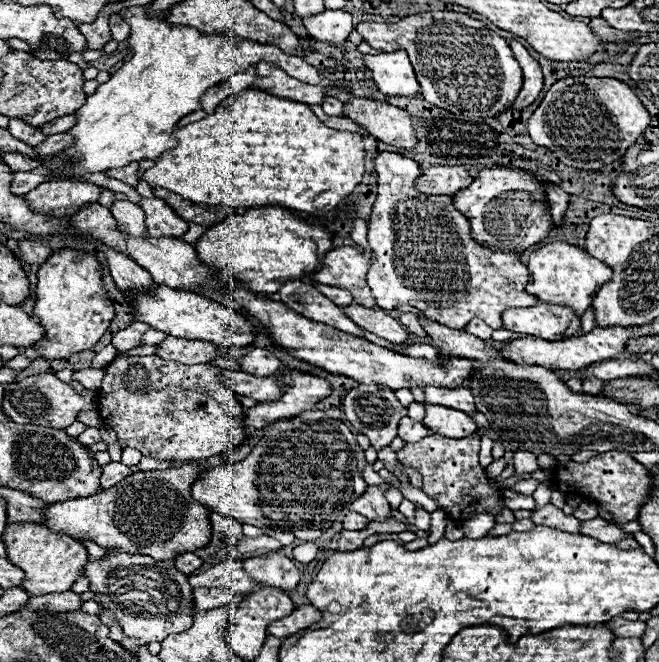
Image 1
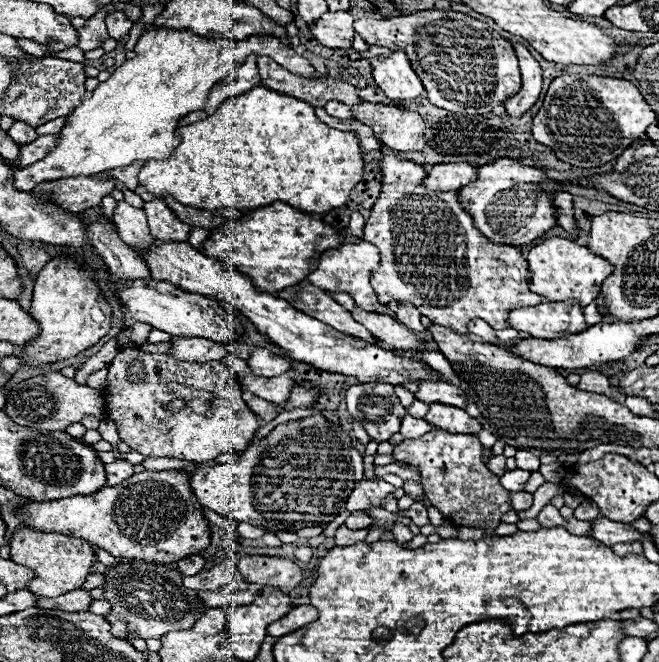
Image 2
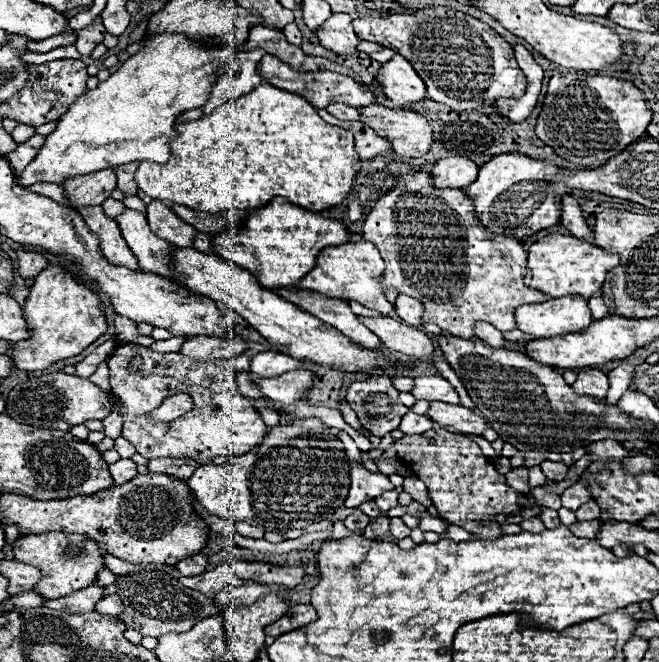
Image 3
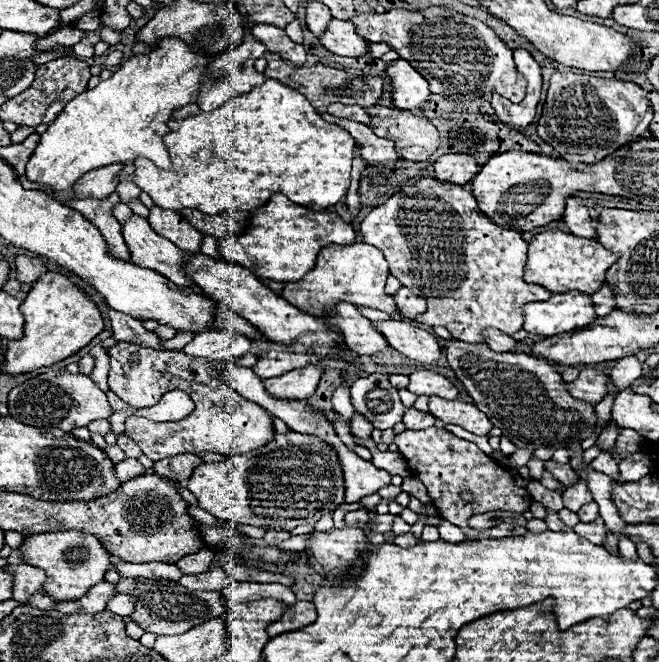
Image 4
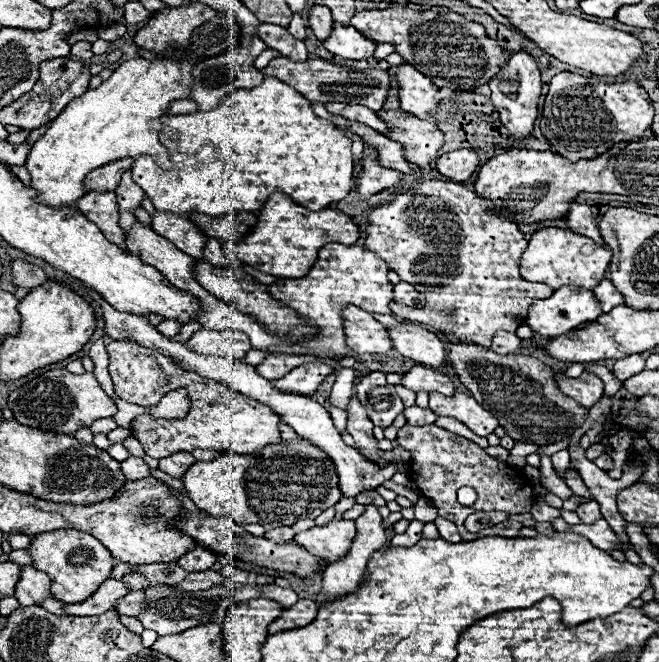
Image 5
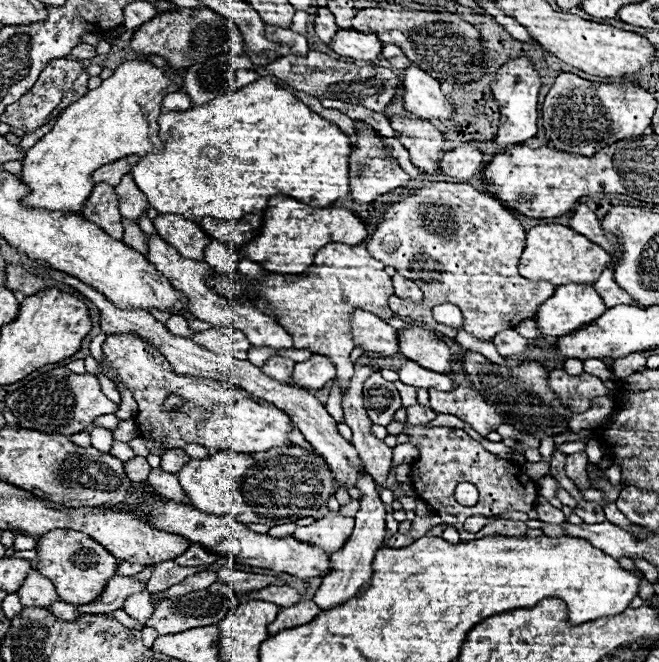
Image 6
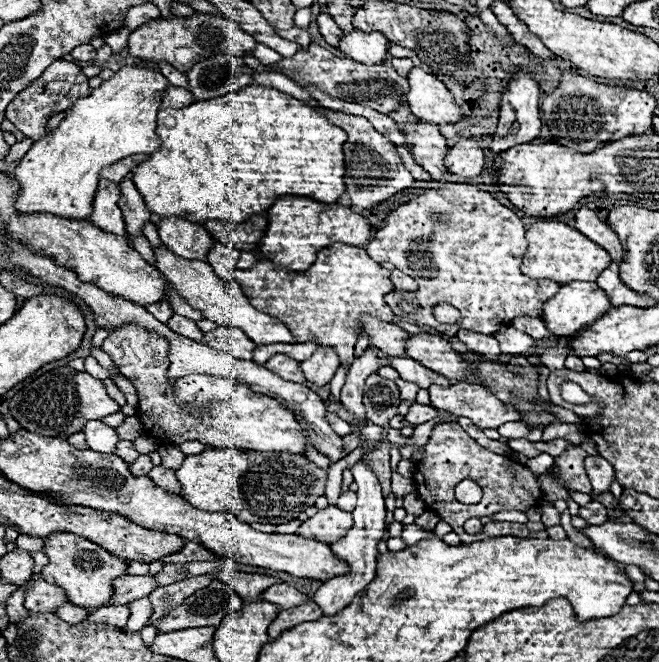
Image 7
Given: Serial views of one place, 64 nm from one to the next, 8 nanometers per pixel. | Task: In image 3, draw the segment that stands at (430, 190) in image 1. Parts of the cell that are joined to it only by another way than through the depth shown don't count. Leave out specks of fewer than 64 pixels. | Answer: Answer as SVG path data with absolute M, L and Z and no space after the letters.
M464 156L442 158L432 168L432 186L460 186L466 188L476 180L478 166Z

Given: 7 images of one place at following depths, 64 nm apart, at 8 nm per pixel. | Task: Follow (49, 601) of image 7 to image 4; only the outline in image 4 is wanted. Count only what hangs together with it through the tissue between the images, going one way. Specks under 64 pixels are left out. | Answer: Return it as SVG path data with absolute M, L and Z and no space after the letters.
M8 564L8 568L14 572L14 600L18 600L20 604L28 604L34 594L44 592L44 570L32 568L28 564Z

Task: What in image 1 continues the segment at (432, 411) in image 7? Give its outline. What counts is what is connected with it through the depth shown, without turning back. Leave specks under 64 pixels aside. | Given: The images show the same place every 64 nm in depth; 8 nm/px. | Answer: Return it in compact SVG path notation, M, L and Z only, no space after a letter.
M404 416L400 420L400 426L398 426L398 436L404 440L404 442L418 442L420 438L432 434L430 428L426 428L422 422L416 422L408 416Z

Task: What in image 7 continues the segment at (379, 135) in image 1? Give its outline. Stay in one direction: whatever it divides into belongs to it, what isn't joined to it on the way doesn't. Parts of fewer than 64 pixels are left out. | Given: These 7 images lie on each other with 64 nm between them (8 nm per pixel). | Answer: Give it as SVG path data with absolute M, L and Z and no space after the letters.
M426 122L398 126L408 138L408 146L414 160L424 166L424 170L430 172L434 180L442 180L448 174L448 168L444 166L444 156L450 148L446 146L446 138L440 134L438 126Z

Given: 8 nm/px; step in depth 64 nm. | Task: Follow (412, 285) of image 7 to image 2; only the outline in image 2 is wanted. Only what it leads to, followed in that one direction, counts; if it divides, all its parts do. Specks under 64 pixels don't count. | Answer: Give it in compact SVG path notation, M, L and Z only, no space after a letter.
M398 302L398 308L396 308L396 318L402 320L408 328L412 330L418 330L418 332L424 332L426 328L422 326L420 322L420 312L418 308L412 304L412 302Z

